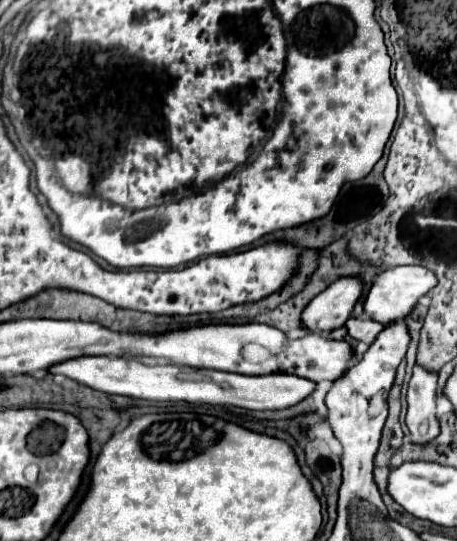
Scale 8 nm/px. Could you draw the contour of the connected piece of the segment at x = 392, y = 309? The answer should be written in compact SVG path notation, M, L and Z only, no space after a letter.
M406 265L406 267L392 267L374 279L366 301L364 301L364 311L370 315L370 319L382 323L382 325L392 325L392 323L402 323L418 305L420 297L424 297L430 289L438 285L438 277L434 271L422 265Z

